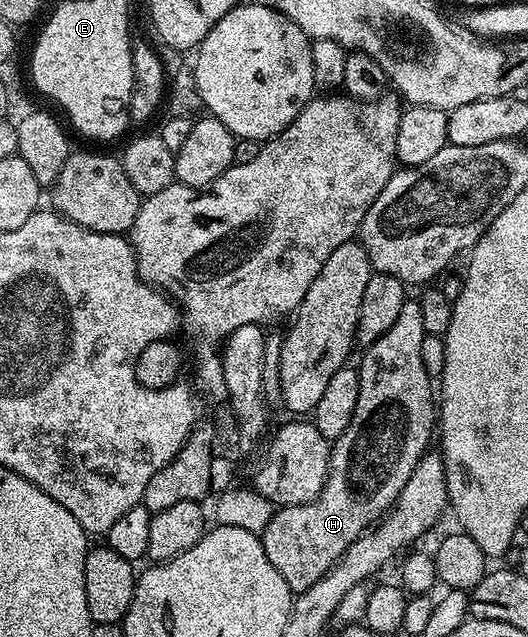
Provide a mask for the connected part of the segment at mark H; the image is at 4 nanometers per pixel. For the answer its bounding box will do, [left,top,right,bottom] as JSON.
[261,300,437,592]

